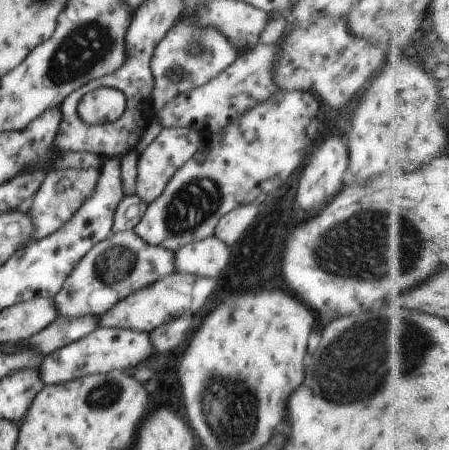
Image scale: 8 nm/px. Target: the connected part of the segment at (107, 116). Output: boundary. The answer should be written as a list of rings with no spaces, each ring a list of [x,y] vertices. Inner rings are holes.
[[[106,86],[85,94],[79,102],[77,114],[89,126],[97,126],[119,120],[125,109],[126,98],[123,91]]]

